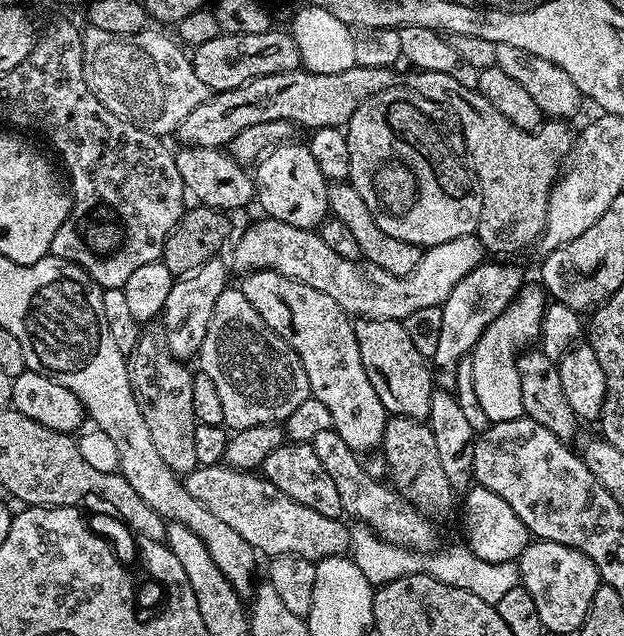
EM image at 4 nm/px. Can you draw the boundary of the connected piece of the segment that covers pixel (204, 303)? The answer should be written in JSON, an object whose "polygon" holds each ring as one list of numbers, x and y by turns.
{"polygon":[[216,257,205,261,195,271,176,278,173,289,169,289,169,298,165,300,161,316,161,326,167,335,167,348,173,357,184,361,196,358,205,341,205,329,209,329,209,317,213,317,213,305,217,305,217,297,228,290,227,267,222,258]]}

